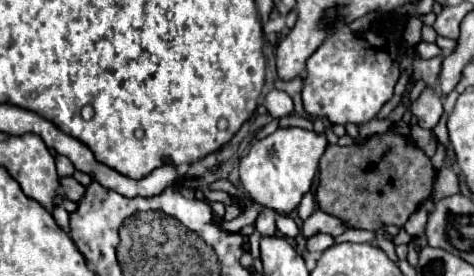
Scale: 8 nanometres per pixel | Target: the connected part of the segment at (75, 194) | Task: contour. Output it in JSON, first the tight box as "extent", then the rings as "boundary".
{"extent":[61,177,85,203],"boundary":[[[63,177],[61,179],[61,189],[63,189],[65,197],[71,199],[71,201],[75,201],[75,203],[79,203],[79,199],[83,199],[85,187],[81,183],[77,183],[73,177]]]}

